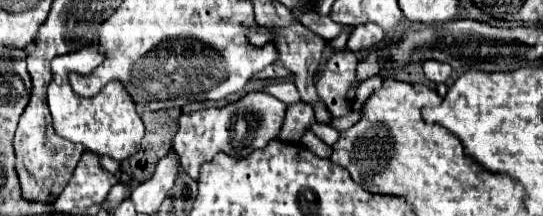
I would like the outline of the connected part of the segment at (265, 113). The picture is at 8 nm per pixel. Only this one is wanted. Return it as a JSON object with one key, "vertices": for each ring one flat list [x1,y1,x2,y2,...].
{"vertices":[[264,91,246,93,240,101,226,107,212,107,202,111,184,113,178,119,178,131,172,137,172,151,180,159,180,167,194,181,204,163,212,161,216,153,226,153,234,159,248,157,254,149,264,149,272,139,278,137,286,115,286,103]]}

